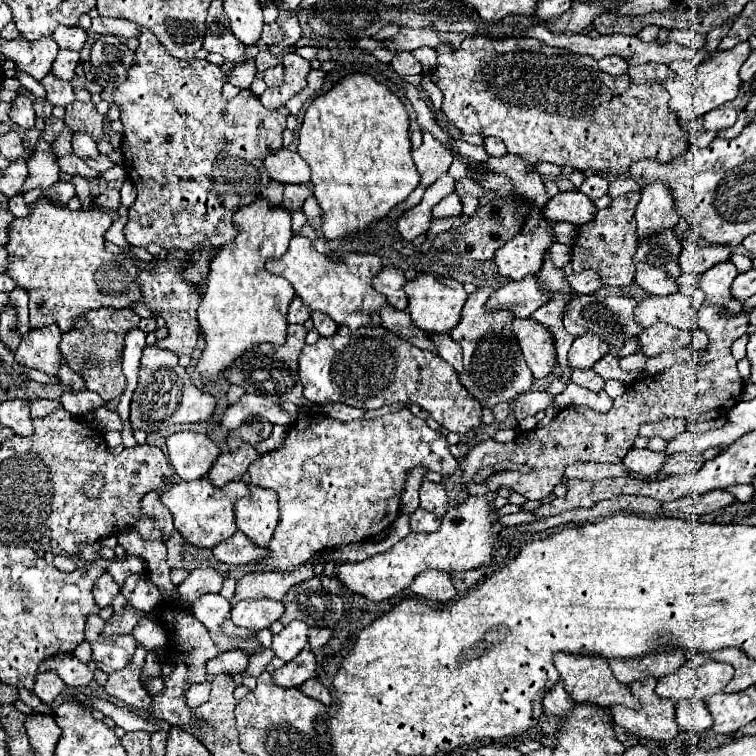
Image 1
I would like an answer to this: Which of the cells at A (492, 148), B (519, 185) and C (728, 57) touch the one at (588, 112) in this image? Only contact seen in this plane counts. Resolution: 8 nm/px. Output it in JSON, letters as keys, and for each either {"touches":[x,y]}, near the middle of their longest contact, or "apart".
{"A":{"touches":[500,139]},"B":{"touches":[521,158]},"C":{"touches":[669,99]}}

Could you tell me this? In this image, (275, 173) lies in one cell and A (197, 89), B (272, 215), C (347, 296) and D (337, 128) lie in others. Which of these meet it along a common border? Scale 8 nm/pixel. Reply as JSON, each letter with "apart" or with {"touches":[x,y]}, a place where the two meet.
{"A":{"touches":[265,170]},"B":"apart","C":"apart","D":{"touches":[307,164]}}

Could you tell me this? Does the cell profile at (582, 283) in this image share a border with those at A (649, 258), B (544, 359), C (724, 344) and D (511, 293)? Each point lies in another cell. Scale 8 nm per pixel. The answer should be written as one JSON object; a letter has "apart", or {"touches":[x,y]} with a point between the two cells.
{"A":"apart","B":"apart","C":"apart","D":"apart"}

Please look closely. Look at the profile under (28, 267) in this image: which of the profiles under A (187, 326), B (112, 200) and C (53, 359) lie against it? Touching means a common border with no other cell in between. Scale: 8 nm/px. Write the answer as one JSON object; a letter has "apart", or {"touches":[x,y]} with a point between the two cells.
{"A":{"touches":[139,286]},"B":{"touches":[102,207]},"C":{"touches":[49,324]}}

